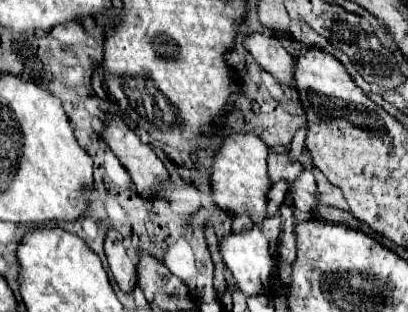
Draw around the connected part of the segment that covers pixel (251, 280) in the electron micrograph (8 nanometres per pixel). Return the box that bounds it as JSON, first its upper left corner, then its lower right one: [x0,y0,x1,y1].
[219,213,279,295]

